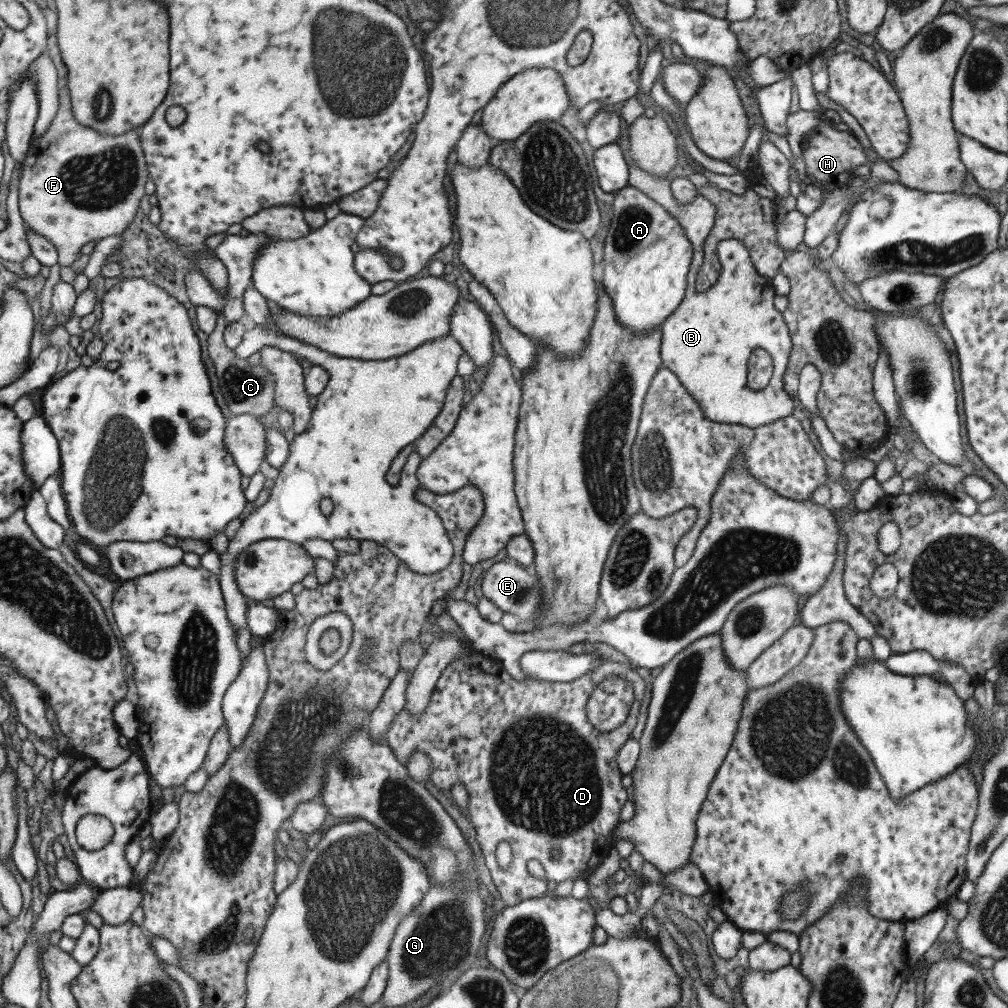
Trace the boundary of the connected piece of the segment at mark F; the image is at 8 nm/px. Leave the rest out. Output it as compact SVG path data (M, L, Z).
M67 85L58 90L58 105L52 121L45 129L44 135L41 135L37 141L29 147L29 152L26 153L25 159L22 160L20 175L19 175L19 213L22 222L27 228L35 231L35 233L46 236L47 240L54 243L57 248L58 263L60 266L71 266L71 264L79 258L79 252L83 244L91 241L99 241L105 237L119 235L135 217L139 202L144 195L144 185L149 179L146 169L146 162L144 161L144 154L140 145L140 130L133 128L115 136L114 134L99 134L89 126L83 126L77 119L74 118L73 110L70 102L69 89Z

